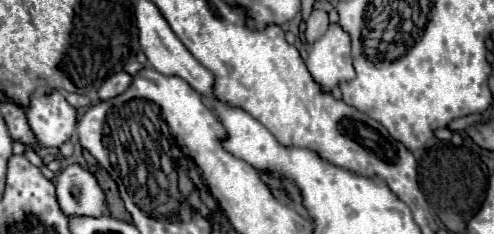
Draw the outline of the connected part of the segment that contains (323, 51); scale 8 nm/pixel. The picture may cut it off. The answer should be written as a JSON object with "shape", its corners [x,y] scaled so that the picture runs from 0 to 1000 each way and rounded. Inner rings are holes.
{"shape":[[[686,103],[666,111],[658,154],[626,205],[617,274],[650,393],[670,393],[690,350],[715,342],[719,299],[711,274],[706,145]]]}

